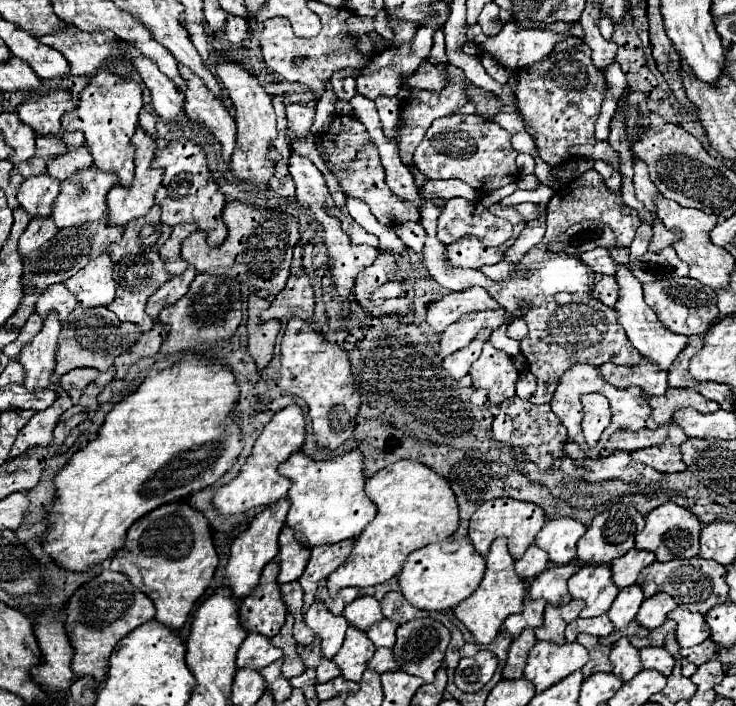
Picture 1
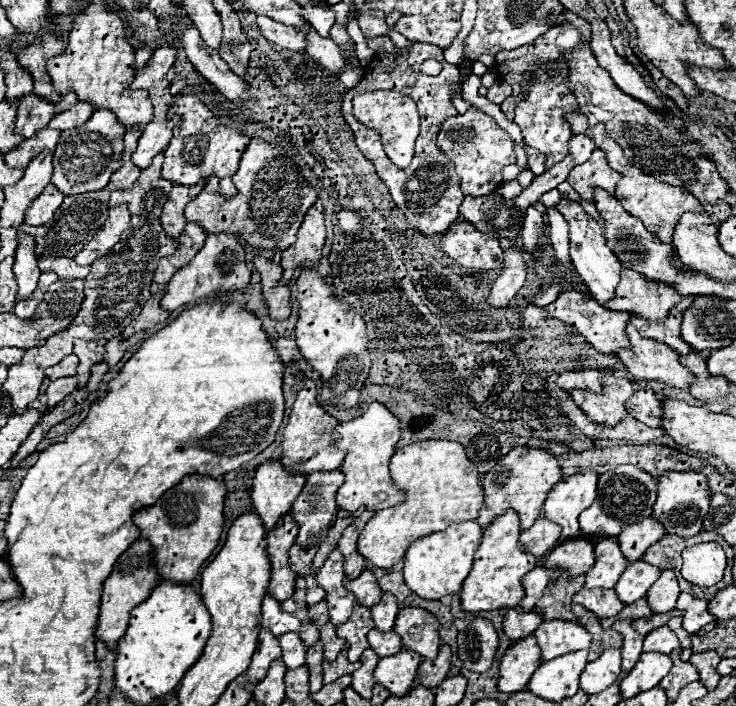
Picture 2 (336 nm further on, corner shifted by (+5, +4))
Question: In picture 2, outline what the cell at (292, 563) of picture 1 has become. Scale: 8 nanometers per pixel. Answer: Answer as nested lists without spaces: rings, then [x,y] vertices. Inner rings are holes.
[[[342,470],[308,474],[306,484],[290,510],[300,526],[296,544],[308,546],[310,536],[318,536],[318,540],[326,538],[326,530],[332,526],[338,514],[336,490],[342,484],[344,484]]]

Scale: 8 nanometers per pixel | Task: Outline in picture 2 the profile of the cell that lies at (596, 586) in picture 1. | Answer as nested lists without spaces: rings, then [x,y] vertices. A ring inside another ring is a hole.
[[[602,538],[596,544],[596,564],[586,574],[588,588],[614,588],[628,560],[614,538]]]

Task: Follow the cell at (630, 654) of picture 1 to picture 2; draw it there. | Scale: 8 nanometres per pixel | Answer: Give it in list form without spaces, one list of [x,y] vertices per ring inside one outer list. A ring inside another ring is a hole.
[[[616,620],[612,624],[612,628],[616,632],[620,632],[624,636],[624,646],[622,646],[622,670],[630,672],[634,668],[634,664],[638,662],[640,654],[642,654],[642,636],[636,634],[636,630],[632,628],[630,620]]]

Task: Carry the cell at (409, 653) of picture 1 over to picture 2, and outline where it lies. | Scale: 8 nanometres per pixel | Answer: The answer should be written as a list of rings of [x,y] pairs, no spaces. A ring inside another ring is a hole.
[[[400,608],[394,632],[402,638],[406,650],[418,652],[422,658],[436,658],[440,648],[438,620],[422,608]]]

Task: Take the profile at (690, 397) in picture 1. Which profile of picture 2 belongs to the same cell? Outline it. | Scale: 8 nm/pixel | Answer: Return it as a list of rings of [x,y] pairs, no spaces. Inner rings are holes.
[[[628,324],[626,334],[630,346],[628,350],[620,350],[618,358],[626,364],[634,378],[660,380],[674,388],[688,388],[692,384],[692,374],[678,362],[676,350],[662,342],[642,338],[632,324]]]

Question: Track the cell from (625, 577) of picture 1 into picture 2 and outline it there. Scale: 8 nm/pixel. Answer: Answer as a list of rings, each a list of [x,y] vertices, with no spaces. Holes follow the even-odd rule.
[[[652,516],[650,518],[644,518],[632,526],[628,526],[620,536],[618,536],[618,542],[620,542],[620,548],[622,548],[622,554],[628,558],[628,562],[636,562],[644,556],[644,552],[654,544],[658,542],[662,536],[666,534],[664,526],[660,526],[660,522],[656,522]]]

